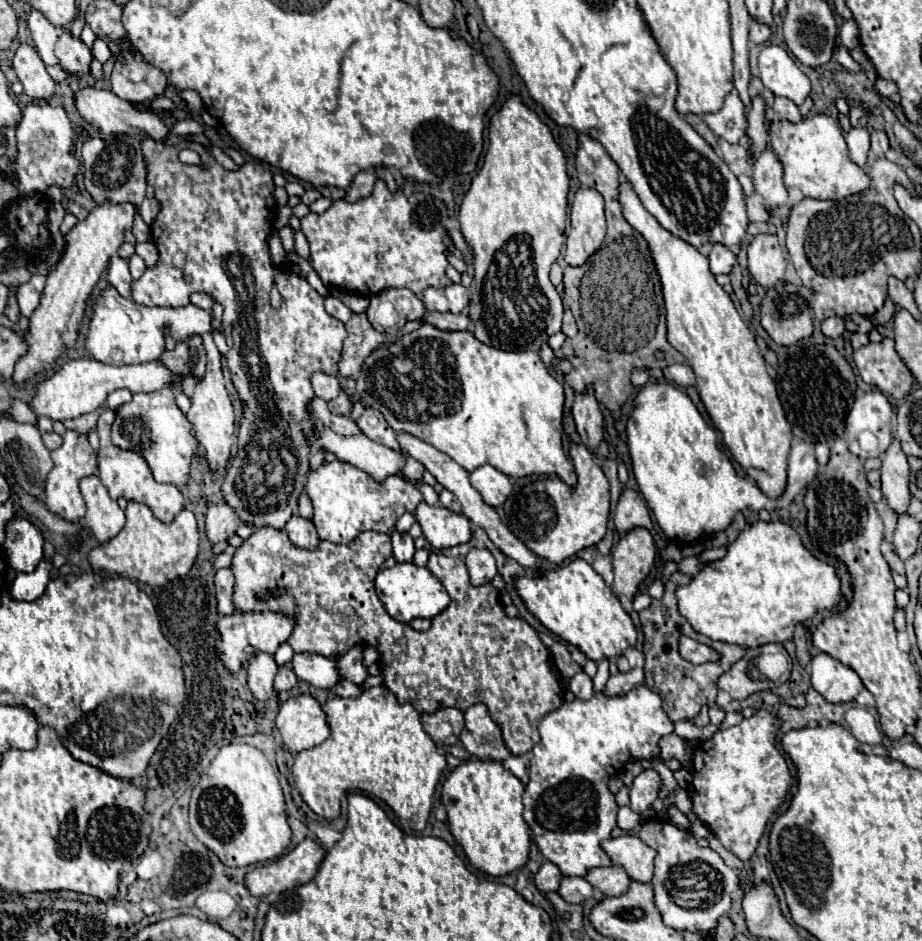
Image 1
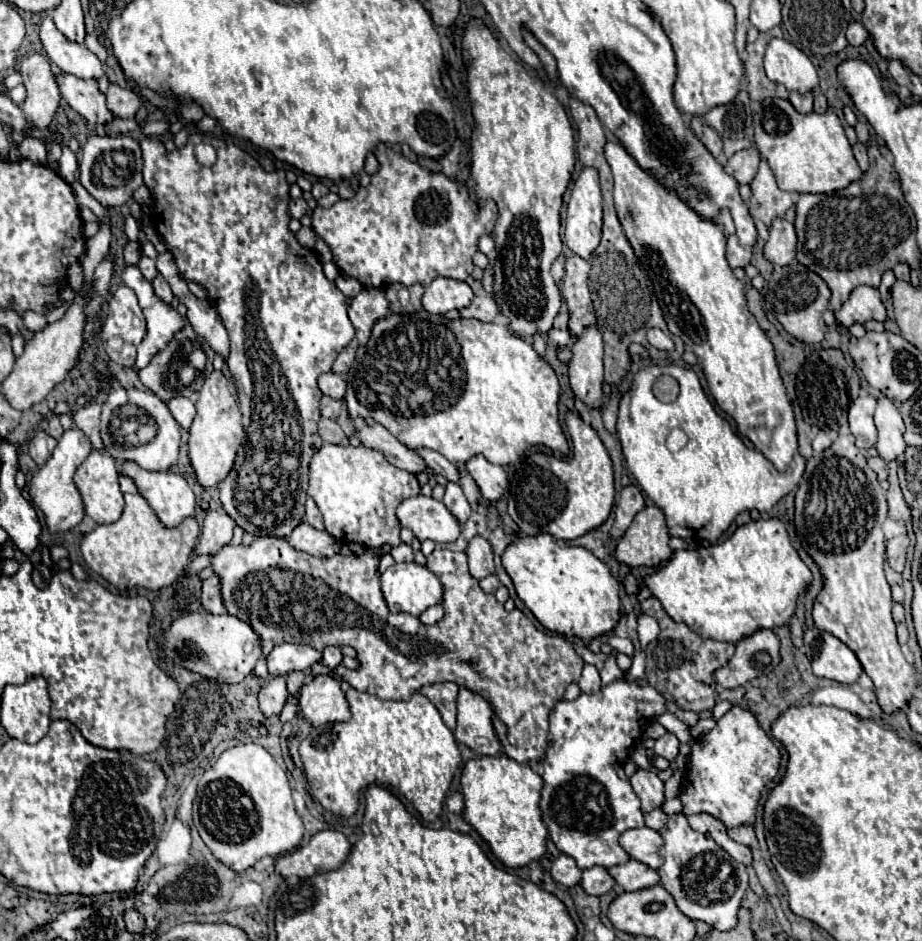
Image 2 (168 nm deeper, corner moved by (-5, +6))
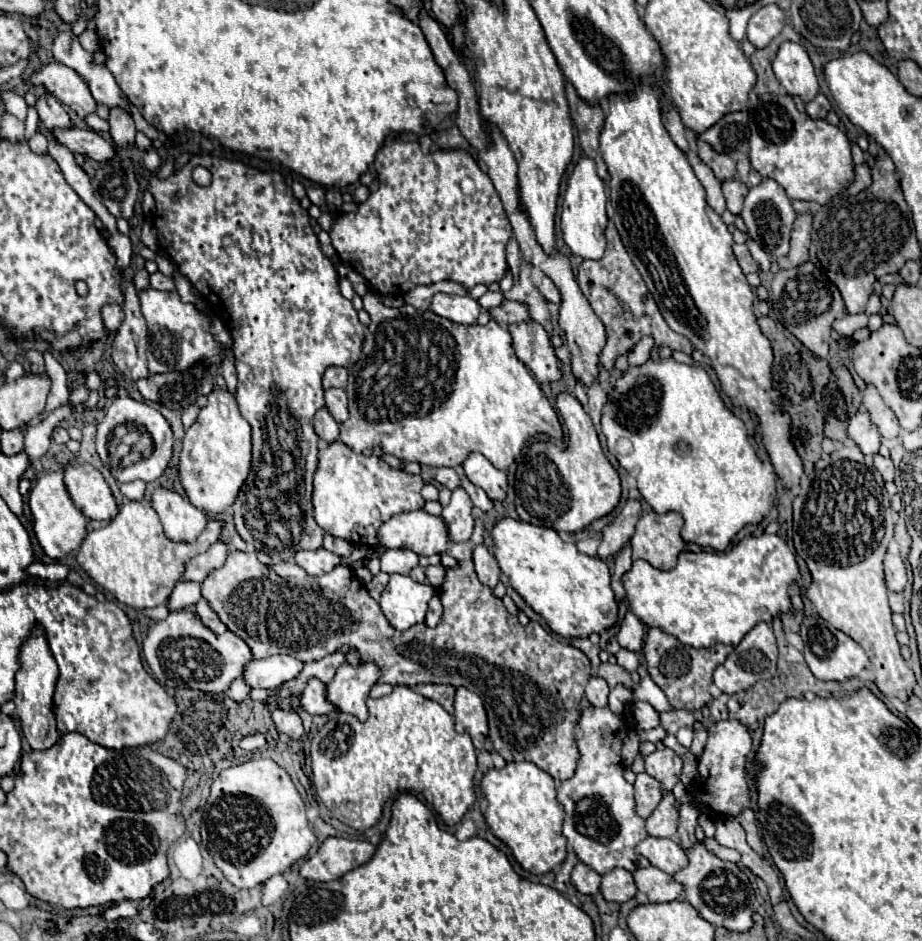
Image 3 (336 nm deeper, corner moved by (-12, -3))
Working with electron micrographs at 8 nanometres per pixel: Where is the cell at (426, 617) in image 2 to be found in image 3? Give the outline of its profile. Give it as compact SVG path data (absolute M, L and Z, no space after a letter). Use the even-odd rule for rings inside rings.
M432 596L430 602L428 602L428 612L426 612L426 620L424 624L426 626L436 626L442 618L442 604L440 604L440 598L438 596Z

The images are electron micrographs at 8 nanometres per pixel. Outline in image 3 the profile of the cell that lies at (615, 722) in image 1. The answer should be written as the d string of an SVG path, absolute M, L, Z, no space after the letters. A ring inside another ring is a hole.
M608 706L584 710L578 722L578 750L580 762L576 776L562 782L558 788L558 800L566 808L562 834L568 838L568 846L576 856L594 868L598 874L606 874L614 868L626 868L630 872L646 868L650 862L634 852L634 846L648 836L644 820L634 812L634 788L622 776L622 756L620 748L624 736L632 728L630 722L624 724Z

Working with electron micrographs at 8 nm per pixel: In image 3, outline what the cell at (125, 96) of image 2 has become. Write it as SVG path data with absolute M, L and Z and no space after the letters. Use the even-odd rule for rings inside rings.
M112 108L108 124L110 124L110 136L112 136L116 146L130 146L130 144L134 144L136 126L134 126L134 120L124 110Z

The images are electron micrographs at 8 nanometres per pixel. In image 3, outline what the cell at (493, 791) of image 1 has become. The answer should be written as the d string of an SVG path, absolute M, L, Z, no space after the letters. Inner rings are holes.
M510 762L502 770L488 770L482 778L488 800L484 818L490 830L504 840L524 870L546 874L566 858L566 838L562 836L564 806L556 798L554 778L532 762Z

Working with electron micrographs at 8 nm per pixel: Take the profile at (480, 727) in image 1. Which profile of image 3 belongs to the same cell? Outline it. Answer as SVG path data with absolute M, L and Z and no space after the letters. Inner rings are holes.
M464 686L456 688L454 724L458 732L468 732L472 736L472 742L476 748L492 750L492 744L488 738L488 722L486 722L484 704L478 694L470 692Z

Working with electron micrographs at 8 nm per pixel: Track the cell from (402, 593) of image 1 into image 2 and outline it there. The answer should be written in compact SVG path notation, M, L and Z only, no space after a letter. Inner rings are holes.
M395 563L385 573L381 573L381 591L391 611L405 611L419 617L429 605L439 605L443 601L443 585L435 573L419 563Z

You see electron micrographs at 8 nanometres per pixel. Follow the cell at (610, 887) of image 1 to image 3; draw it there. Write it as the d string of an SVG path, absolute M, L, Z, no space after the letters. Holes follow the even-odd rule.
M656 866L640 868L634 872L634 880L640 892L648 896L650 902L672 902L682 898L682 886L670 874L662 872Z

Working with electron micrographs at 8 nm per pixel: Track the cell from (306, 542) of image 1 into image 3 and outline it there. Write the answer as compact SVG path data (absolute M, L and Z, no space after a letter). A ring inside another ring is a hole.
M359 546L355 548L353 554L348 558L342 558L320 548L320 550L300 550L296 552L296 564L300 568L304 568L308 574L312 576L320 576L320 574L326 574L330 572L334 566L338 564L350 565L350 563L363 559L366 556L367 547L363 546L363 549Z

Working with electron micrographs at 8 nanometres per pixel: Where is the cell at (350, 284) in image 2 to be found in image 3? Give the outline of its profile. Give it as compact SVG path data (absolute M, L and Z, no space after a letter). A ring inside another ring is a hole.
M368 292L362 300L364 300L364 310L370 314L370 324L366 326L366 338L364 338L362 354L360 354L358 362L350 368L350 376L348 376L346 394L348 394L350 418L344 424L340 424L340 440L344 444L348 444L352 450L362 452L366 448L380 446L382 452L394 454L394 456L398 456L400 460L406 460L406 462L418 462L422 466L448 466L448 468L460 466L470 452L480 452L498 470L506 470L514 462L514 458L522 452L524 442L528 438L532 438L534 434L544 434L544 436L556 438L556 440L562 438L562 426L558 422L556 410L552 408L552 404L544 396L540 384L534 380L530 370L516 358L514 348L512 348L512 338L510 338L508 330L504 326L500 326L496 320L490 320L486 326L480 326L480 324L462 326L462 324L450 322L446 318L440 318L432 310L416 310L414 306L408 306L408 304L404 304L400 308L384 306L382 298L376 292Z

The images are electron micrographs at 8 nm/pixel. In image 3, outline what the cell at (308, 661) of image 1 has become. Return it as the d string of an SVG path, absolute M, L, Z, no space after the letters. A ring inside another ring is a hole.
M278 654L264 660L250 660L244 668L242 678L250 688L276 688L282 682L296 678L302 666L304 664L300 660L286 654Z

